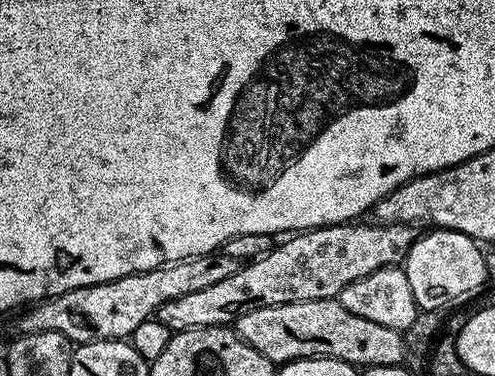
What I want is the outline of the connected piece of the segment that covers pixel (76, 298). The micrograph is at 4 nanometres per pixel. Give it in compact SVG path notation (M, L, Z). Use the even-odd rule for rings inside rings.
M222 250L209 255L199 255L196 259L182 259L179 263L164 263L157 269L139 271L136 275L126 275L108 283L98 283L92 287L73 289L55 296L54 299L42 300L30 309L24 310L19 319L19 335L28 335L38 331L61 333L72 344L96 343L106 339L126 340L141 325L141 321L158 316L165 301L177 297L186 297L189 293L198 293L208 285L225 281L237 273L241 263L230 259Z

